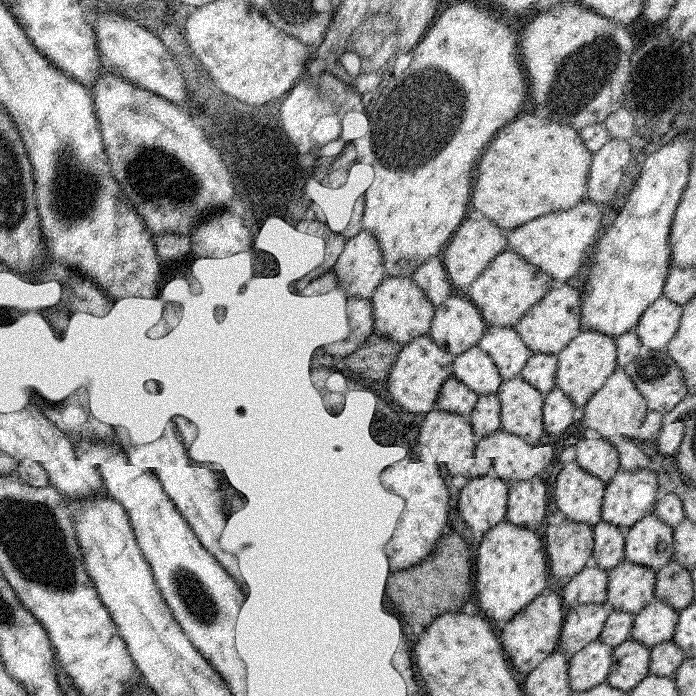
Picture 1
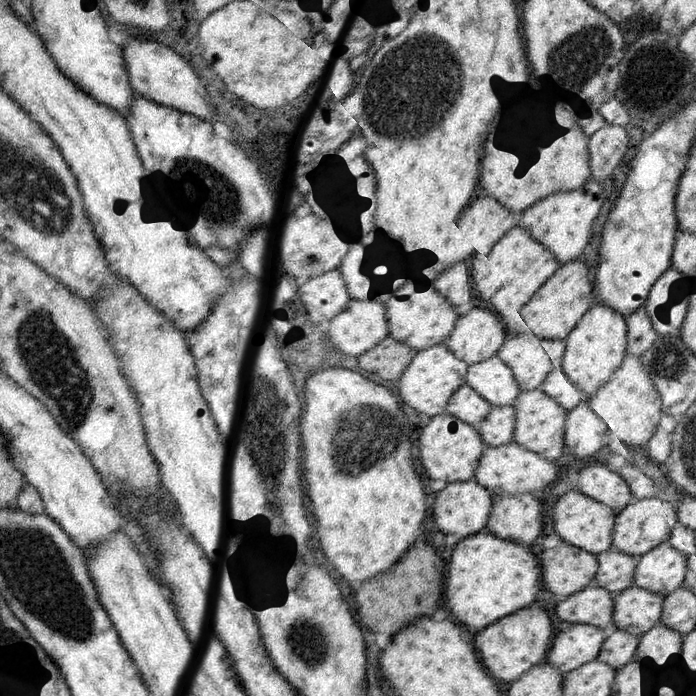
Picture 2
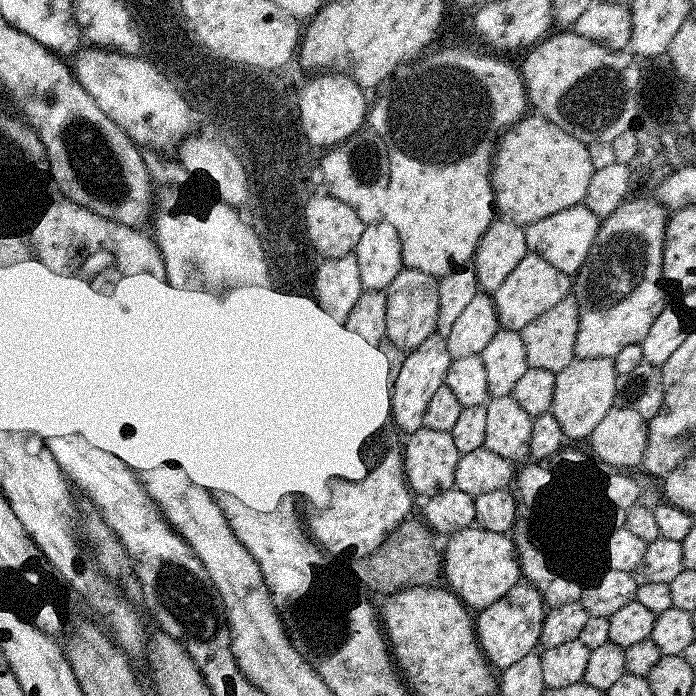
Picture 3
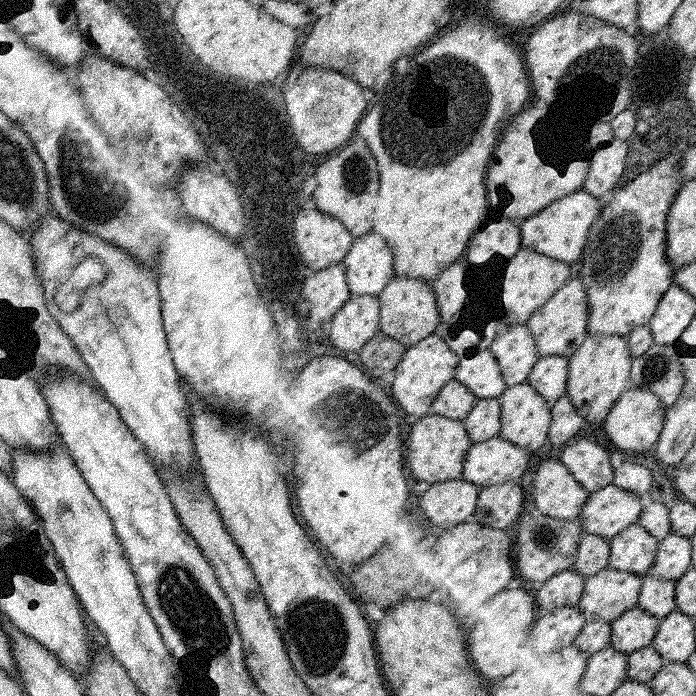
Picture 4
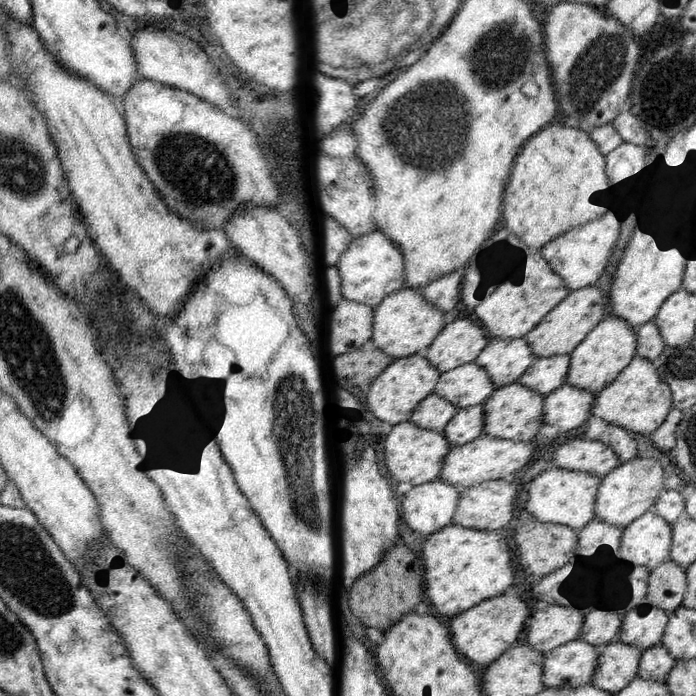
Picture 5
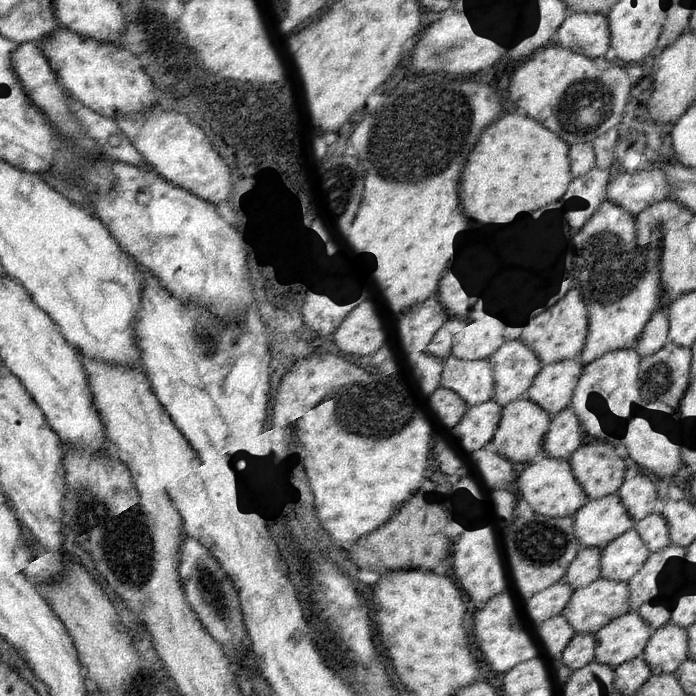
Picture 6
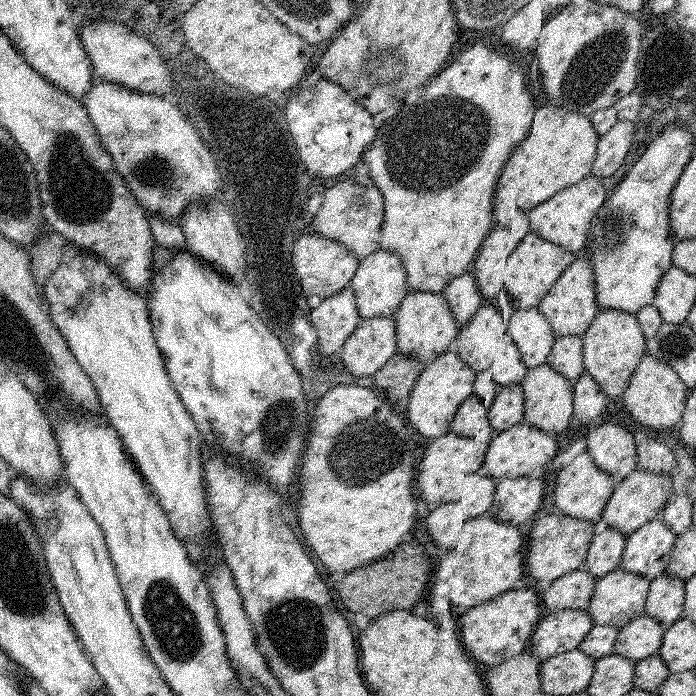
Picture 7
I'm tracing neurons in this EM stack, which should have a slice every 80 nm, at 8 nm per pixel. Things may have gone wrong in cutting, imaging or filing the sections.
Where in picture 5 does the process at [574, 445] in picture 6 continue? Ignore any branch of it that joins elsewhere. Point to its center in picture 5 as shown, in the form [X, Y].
[568, 407]

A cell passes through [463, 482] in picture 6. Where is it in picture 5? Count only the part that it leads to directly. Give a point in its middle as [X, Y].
[427, 508]

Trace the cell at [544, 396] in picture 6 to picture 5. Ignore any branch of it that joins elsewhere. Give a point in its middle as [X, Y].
[547, 375]

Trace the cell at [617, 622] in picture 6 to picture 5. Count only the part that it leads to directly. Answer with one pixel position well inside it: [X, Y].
[642, 628]

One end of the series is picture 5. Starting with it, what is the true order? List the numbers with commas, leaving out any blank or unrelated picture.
5, 2, 1, 7, 4, 3, 6

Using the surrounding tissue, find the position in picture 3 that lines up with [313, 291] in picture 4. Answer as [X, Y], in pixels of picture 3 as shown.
[328, 286]

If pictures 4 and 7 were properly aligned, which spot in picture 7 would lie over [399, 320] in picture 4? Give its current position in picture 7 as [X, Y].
[412, 340]

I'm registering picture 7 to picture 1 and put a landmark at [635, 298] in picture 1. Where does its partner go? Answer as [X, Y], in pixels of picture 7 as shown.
[645, 267]

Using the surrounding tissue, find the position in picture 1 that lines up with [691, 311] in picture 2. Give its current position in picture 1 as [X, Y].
[679, 331]

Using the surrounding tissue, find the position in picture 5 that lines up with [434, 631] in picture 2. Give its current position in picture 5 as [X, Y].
[411, 619]

